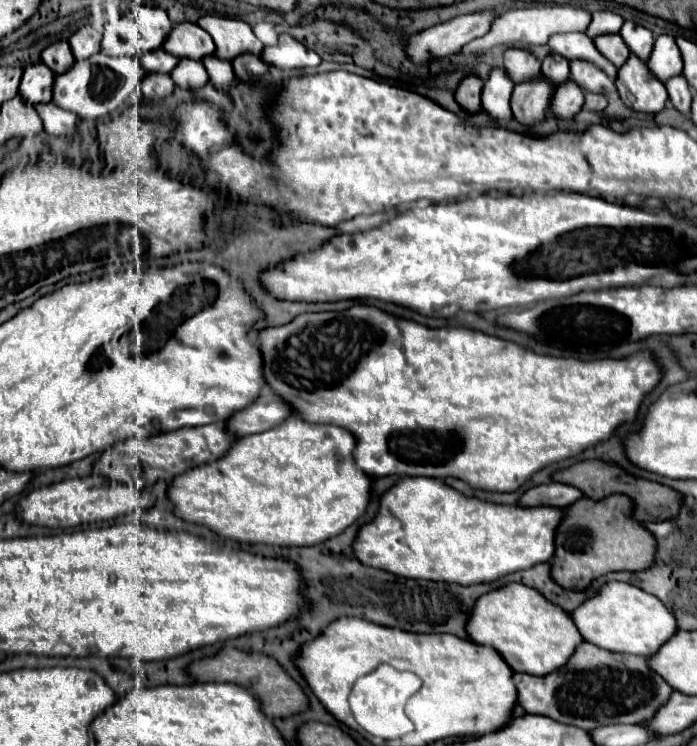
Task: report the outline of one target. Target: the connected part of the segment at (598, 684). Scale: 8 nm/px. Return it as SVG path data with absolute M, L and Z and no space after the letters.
M588 642L580 644L570 662L546 676L514 674L518 702L528 714L550 716L564 724L594 730L608 724L640 724L650 720L672 696L672 686L652 672L648 656L612 654Z

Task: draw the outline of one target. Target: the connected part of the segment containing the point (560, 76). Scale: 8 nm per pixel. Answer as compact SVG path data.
M548 54L544 60L542 60L542 76L552 84L552 86L558 86L560 82L568 82L568 76L570 76L570 66L568 66L568 60L558 56L558 54Z

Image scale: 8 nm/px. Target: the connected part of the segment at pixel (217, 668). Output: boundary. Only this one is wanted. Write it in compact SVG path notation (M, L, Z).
M222 648L212 658L192 662L188 666L188 672L200 682L234 682L234 684L246 686L252 694L256 694L262 700L264 712L272 718L294 716L308 710L310 706L302 686L294 682L294 678L274 658L264 658L264 654L248 654L238 648Z

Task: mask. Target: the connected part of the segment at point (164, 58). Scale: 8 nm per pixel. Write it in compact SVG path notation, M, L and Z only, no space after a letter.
M158 48L158 50L152 50L148 54L142 56L142 66L146 68L146 72L150 74L170 74L178 64L178 58L168 54L166 50Z

